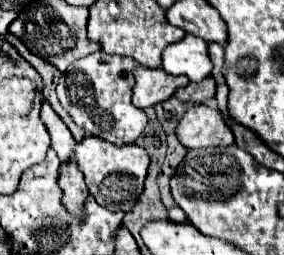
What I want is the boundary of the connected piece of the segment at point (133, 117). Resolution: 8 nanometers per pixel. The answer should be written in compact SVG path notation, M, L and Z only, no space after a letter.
M98 50L98 52L72 62L68 66L68 70L62 74L62 78L58 82L60 104L68 110L68 114L72 116L72 120L80 128L84 128L90 136L98 136L98 138L102 138L106 142L112 142L112 144L134 142L142 134L142 130L146 128L146 114L144 114L144 110L132 106L132 102L130 102L130 98L132 98L132 86L134 86L134 74L132 74L134 60L128 58L128 56L104 54L102 50Z

